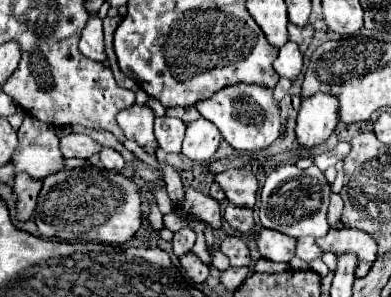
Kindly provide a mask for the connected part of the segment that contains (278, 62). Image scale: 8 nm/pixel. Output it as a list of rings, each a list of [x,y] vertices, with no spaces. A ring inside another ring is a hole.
[[[285,43],[281,49],[279,49],[279,57],[275,59],[273,63],[275,71],[281,75],[281,77],[287,77],[289,81],[295,81],[297,75],[301,73],[301,67],[303,67],[303,55],[301,51],[297,49],[295,43]]]

